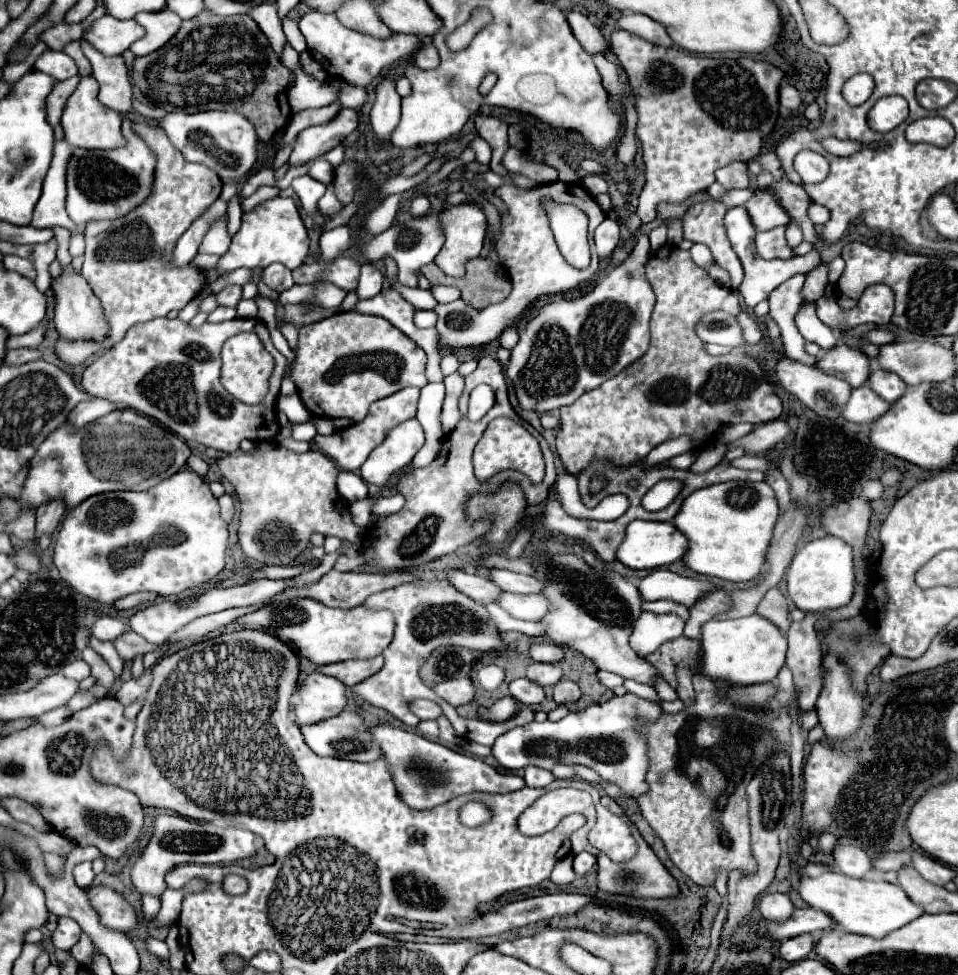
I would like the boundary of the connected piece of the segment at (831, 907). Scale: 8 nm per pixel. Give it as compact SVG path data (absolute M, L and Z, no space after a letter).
M826 871L814 879L802 877L798 893L810 907L830 915L844 931L858 933L858 935L870 935L876 939L884 937L886 933L898 927L904 927L906 923L914 921L920 913L924 913L924 909L918 903L914 903L896 883L852 879L842 873L834 873L834 871Z

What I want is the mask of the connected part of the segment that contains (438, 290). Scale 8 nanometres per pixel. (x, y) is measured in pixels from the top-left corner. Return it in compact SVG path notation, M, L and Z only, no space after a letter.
M436 285L436 287L432 287L432 293L434 293L436 301L440 301L440 303L460 299L460 289L456 289L456 287L440 287L440 285Z

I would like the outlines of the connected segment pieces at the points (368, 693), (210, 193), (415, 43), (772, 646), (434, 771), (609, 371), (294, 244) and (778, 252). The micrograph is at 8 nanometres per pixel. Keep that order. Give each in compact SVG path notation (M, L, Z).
M444 579L432 581L418 581L418 583L404 583L392 589L384 589L380 593L372 593L366 601L370 609L390 609L396 617L396 631L392 643L384 649L384 667L376 675L368 677L366 681L354 685L354 695L392 713L402 723L416 727L418 717L410 711L410 703L414 699L436 695L430 687L426 687L418 675L420 667L428 661L428 655L436 651L436 647L464 647L470 651L498 651L502 645L500 631L496 623L490 619L484 605L468 599L464 593L456 591Z
M138 123L136 131L156 153L156 181L152 195L126 217L114 221L90 221L84 227L86 253L82 275L102 303L110 333L104 341L58 339L54 355L70 367L82 365L94 353L114 347L120 339L124 339L130 327L156 317L166 317L172 309L184 309L206 285L202 269L192 265L168 267L168 255L172 255L176 239L180 239L180 235L204 213L204 209L220 197L220 177L208 167L188 163L180 151L172 147L164 129Z
M320 11L306 13L300 19L298 27L308 41L310 55L318 63L322 63L322 67L328 75L332 75L336 79L344 79L344 81L348 81L352 85L360 85L360 87L370 85L384 69L398 65L402 59L408 59L422 45L422 41L416 35L400 33L390 39L376 39L372 35L362 35L362 33L338 23L336 15L328 15L328 13L320 13Z
M760 615L744 619L712 619L702 627L702 675L722 679L732 685L752 685L774 681L786 661L786 633Z
M376 725L372 727L372 735L384 751L384 759L390 765L390 773L394 777L400 799L412 809L434 809L454 797L476 791L512 793L526 785L524 779L514 773L500 773L480 759L460 755L440 743L432 743L422 735L410 731L402 731L390 725Z
M640 235L630 257L624 263L616 265L608 275L604 275L592 291L578 299L558 299L536 309L534 317L526 323L524 331L520 333L520 341L514 349L510 349L510 361L506 365L506 375L514 383L516 397L522 409L548 413L552 409L570 405L580 395L600 387L606 379L612 379L626 365L640 359L646 353L650 345L648 321L654 307L652 287L644 279L644 263L648 259L648 251L648 235Z
M276 197L270 201L260 203L254 211L242 215L242 227L240 231L232 237L232 245L226 255L220 257L216 265L216 273L230 273L238 267L248 267L248 269L266 269L270 263L282 263L288 269L296 269L302 265L304 255L308 255L308 233L302 223L300 211L292 197Z
M774 227L772 231L760 231L756 235L756 247L758 247L760 257L764 257L764 259L792 257L792 249L786 247L784 231L786 231L786 227Z

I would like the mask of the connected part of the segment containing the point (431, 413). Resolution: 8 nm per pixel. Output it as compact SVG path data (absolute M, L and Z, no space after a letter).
M428 383L420 391L416 418L425 432L424 447L416 453L412 467L426 467L438 451L444 433L440 429L440 409L444 403L444 383Z

